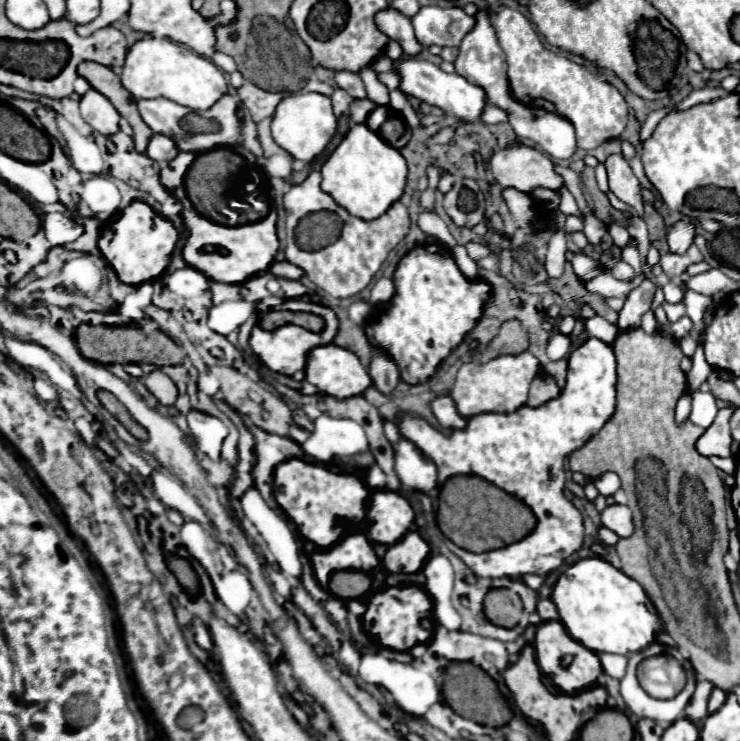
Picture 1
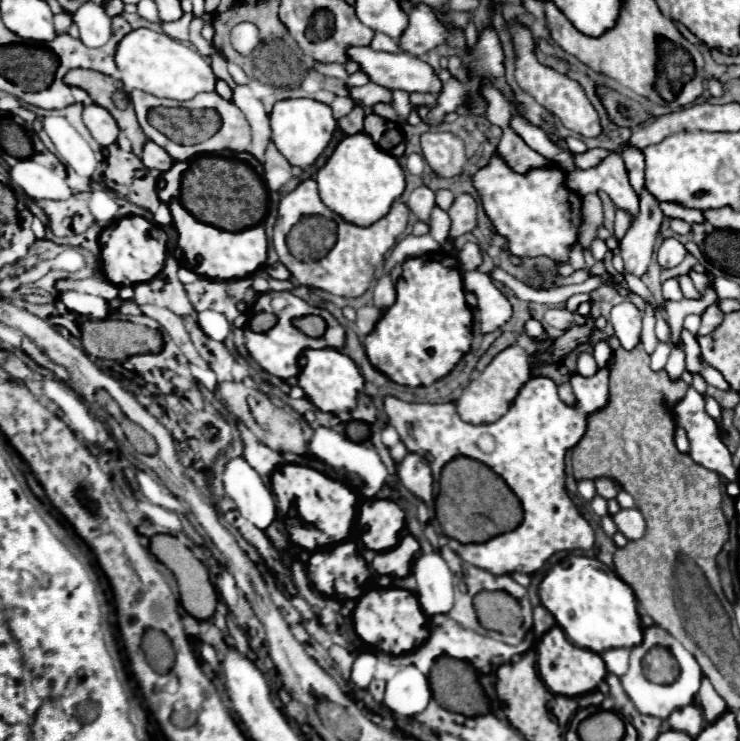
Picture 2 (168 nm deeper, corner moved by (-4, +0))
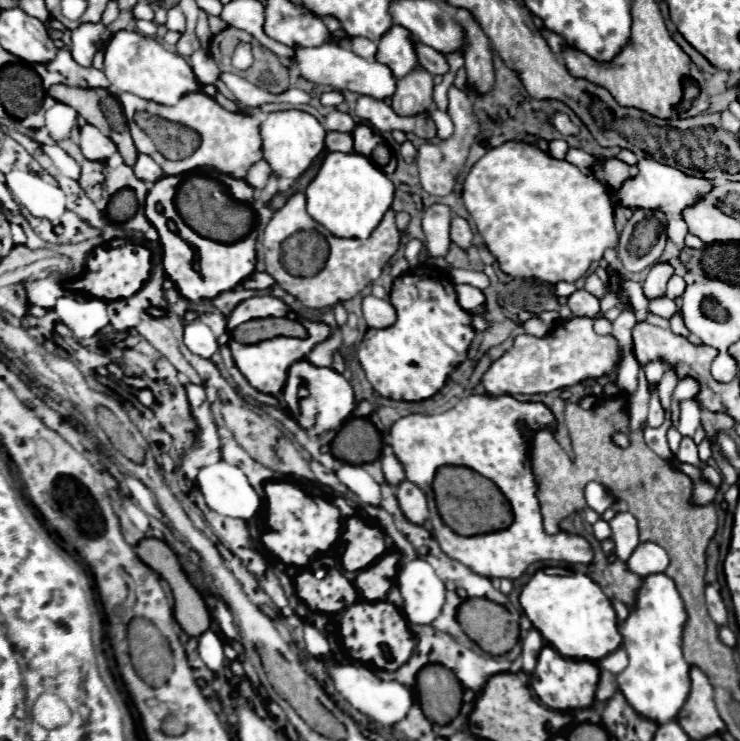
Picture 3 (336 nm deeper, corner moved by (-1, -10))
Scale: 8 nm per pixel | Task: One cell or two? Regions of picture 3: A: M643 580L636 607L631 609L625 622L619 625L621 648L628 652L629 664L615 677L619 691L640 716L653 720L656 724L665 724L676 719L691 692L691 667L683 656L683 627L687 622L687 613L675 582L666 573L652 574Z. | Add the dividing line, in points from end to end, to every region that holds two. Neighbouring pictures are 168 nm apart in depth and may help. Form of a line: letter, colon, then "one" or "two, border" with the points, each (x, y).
A: one

